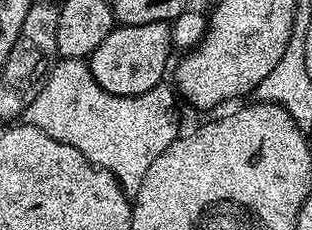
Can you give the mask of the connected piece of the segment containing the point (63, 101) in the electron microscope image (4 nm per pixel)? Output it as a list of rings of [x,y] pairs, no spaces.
[[[61,58],[49,71],[39,96],[31,100],[31,108],[25,110],[23,118],[39,132],[47,132],[51,140],[79,148],[91,164],[110,170],[126,194],[132,196],[139,192],[139,184],[143,184],[155,156],[182,133],[177,115],[179,98],[174,87],[169,86],[162,84],[139,96],[115,96],[99,88],[86,59]]]

